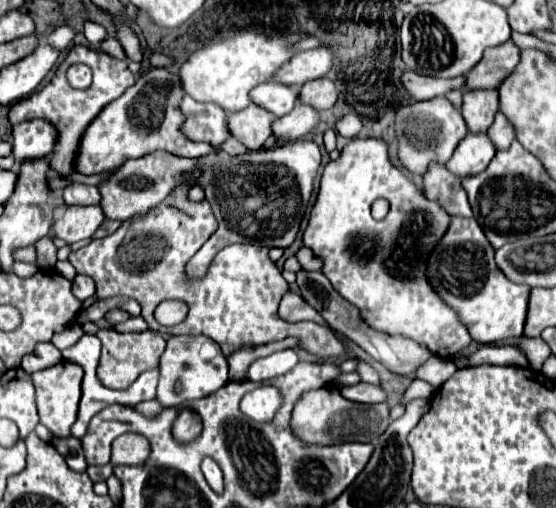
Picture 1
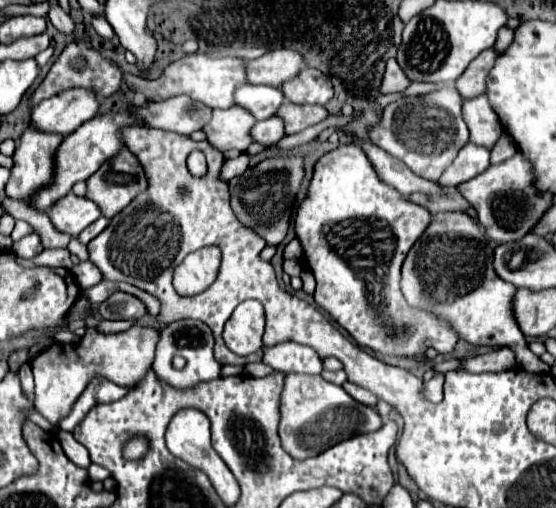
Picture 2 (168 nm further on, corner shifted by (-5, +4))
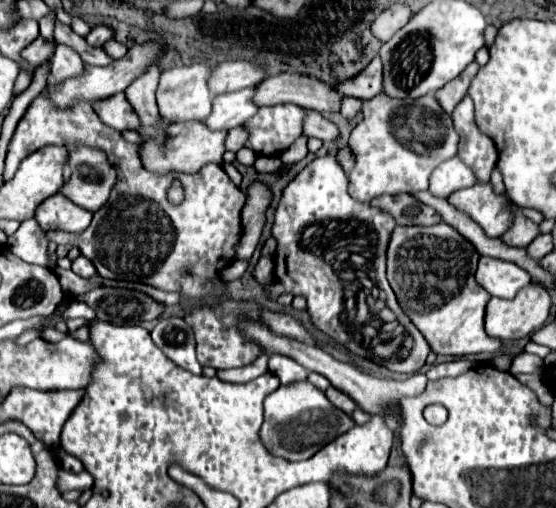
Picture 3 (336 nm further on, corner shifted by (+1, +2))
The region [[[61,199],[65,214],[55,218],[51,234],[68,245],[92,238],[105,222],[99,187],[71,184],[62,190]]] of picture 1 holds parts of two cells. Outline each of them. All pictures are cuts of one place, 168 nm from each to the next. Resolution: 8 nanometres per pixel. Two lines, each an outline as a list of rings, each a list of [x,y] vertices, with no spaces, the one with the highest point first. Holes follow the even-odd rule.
[[[71,184],[62,190],[61,199],[63,206],[80,205],[91,206],[100,205],[101,194],[98,186],[88,186],[86,184]]]
[[[66,205],[63,209],[65,214],[55,218],[51,234],[68,245],[92,238],[105,222],[105,213],[100,205]]]

